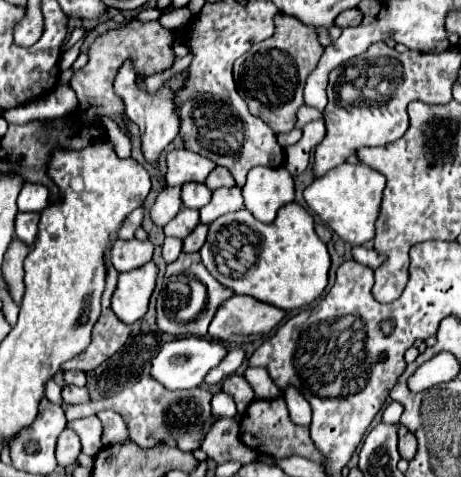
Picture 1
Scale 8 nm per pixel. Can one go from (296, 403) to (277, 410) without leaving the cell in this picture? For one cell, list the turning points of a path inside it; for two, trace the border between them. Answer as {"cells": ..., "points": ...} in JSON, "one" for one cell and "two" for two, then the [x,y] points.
{"cells":"two","points":[[282,397],[285,399],[285,402],[287,403],[288,413],[290,419],[293,421],[293,424],[302,427],[309,427]]}

